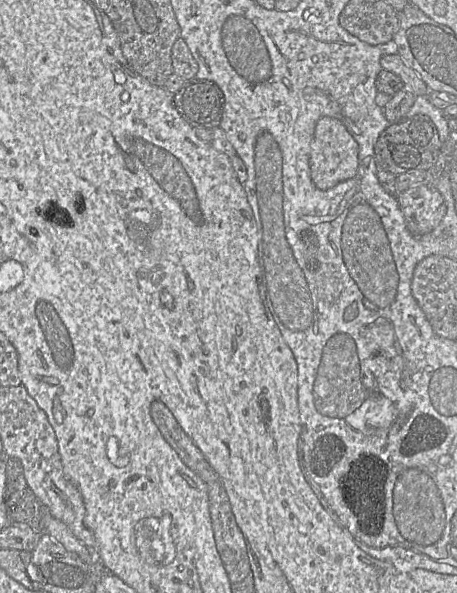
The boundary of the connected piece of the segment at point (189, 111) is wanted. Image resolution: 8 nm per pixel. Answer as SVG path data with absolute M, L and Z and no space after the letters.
M195 77L185 81L173 96L180 115L193 127L213 129L222 118L222 92L219 87Z

